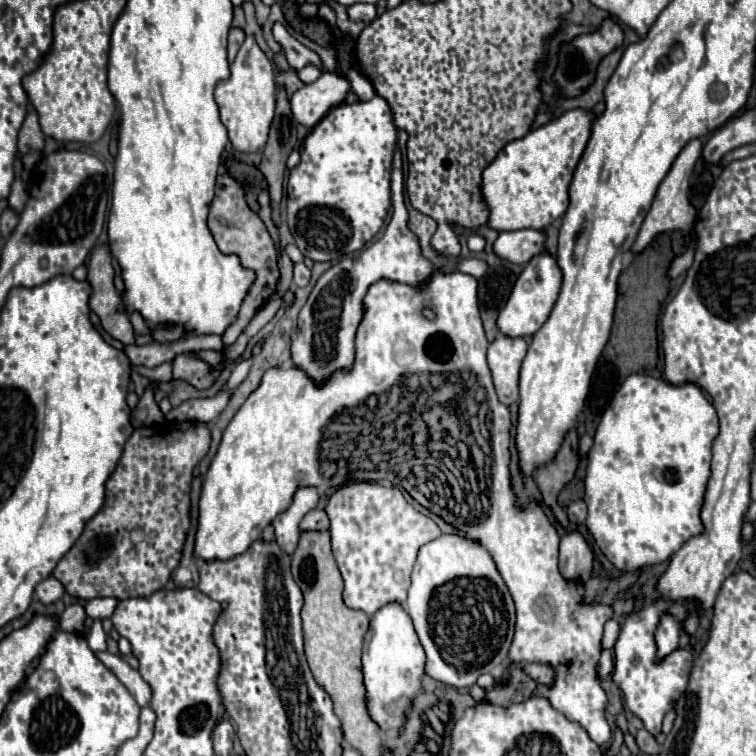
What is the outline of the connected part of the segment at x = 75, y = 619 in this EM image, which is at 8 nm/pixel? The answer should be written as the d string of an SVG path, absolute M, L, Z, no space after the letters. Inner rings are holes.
M74 603L70 607L64 609L64 613L60 615L60 629L62 631L70 631L70 633L80 633L84 629L84 619L86 619L86 611L80 603Z

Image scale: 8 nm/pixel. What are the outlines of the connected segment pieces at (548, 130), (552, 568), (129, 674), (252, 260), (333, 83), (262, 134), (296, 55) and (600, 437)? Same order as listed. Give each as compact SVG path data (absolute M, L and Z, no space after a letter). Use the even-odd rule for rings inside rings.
M582 109L566 111L564 115L550 121L548 125L530 131L522 139L506 143L500 149L500 153L496 155L496 159L482 171L480 193L482 193L484 203L488 207L488 223L486 225L496 229L496 231L508 231L500 233L492 245L492 251L496 257L506 259L510 263L524 265L524 263L528 263L528 259L532 259L532 255L538 255L544 249L546 237L540 230L534 229L544 229L552 221L560 219L566 213L568 209L568 187L572 181L572 173L578 165L578 159L580 159L580 155L588 143L588 131L590 131L592 119L594 119L592 113L582 111Z
M434 271L416 287L380 279L372 283L364 295L364 315L356 329L356 357L352 369L334 371L322 385L316 385L300 367L268 369L260 385L232 417L222 435L218 453L204 475L194 553L202 559L230 559L246 551L260 537L262 529L290 507L296 489L322 485L340 487L348 481L378 481L386 477L394 485L402 485L422 507L464 533L466 539L488 549L516 605L516 633L508 663L524 661L548 665L554 671L554 685L538 685L536 695L546 697L556 711L568 721L576 721L586 729L588 737L602 747L610 741L612 731L604 715L608 699L600 687L598 659L602 651L602 627L614 617L614 611L604 603L584 603L578 583L560 575L560 537L540 503L530 501L526 507L516 505L510 475L510 409L502 405L494 393L487 362L489 341L480 321L476 287L476 279L460 271ZM422 309L432 309L434 319L426 319ZM442 375L456 375L460 379L452 377L442 383Z
M108 651L96 653L96 657L120 679L120 683L134 695L134 699L138 701L140 707L144 707L144 705L150 703L152 689L148 687L148 683L140 677L140 673L136 669L132 669L124 659L120 659L118 655L112 655Z
M220 175L216 179L216 191L214 191L214 199L210 203L210 213L208 213L208 229L218 245L218 249L224 255L238 255L242 267L256 271L256 279L250 287L250 291L246 293L242 307L238 311L238 317L232 321L232 325L222 333L222 341L224 345L230 345L236 341L236 337L242 333L242 329L248 325L248 321L256 315L256 311L270 299L270 295L276 289L276 281L280 277L278 273L278 261L276 261L276 247L272 237L268 235L264 223L260 221L260 217L248 207L246 199L244 199L244 187L238 185L230 175Z
M326 71L314 83L308 83L292 93L292 115L300 125L312 129L330 111L330 107L344 103L348 91L350 83L346 77Z
M246 36L236 61L230 65L230 79L218 83L216 87L216 103L220 111L220 121L228 129L228 139L234 151L254 153L266 145L266 137L270 131L270 123L274 117L276 105L276 83L274 83L274 67L270 59L256 45L253 36Z
M274 23L274 25L272 25L272 33L274 33L276 43L280 43L280 47L282 47L282 51L284 51L284 55L286 55L286 59L288 59L288 63L290 63L292 69L300 71L300 69L302 69L304 65L308 65L308 63L316 63L316 67L320 67L318 55L316 55L312 49L304 47L300 41L296 41L296 39L286 31L286 27L284 27L282 23Z
M644 373L630 375L614 393L594 435L584 479L588 505L586 527L600 551L620 569L636 571L666 561L690 537L700 533L700 507L710 479L712 441L718 435L718 413L694 383L672 385Z

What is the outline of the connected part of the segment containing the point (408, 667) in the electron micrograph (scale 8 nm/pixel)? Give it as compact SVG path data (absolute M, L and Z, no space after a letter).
M398 601L380 607L372 615L366 637L368 641L364 641L362 669L368 695L368 713L372 719L376 719L376 723L380 723L382 731L392 727L400 729L406 719L404 713L408 711L416 693L422 689L420 679L424 675L424 649L420 647L410 615Z

